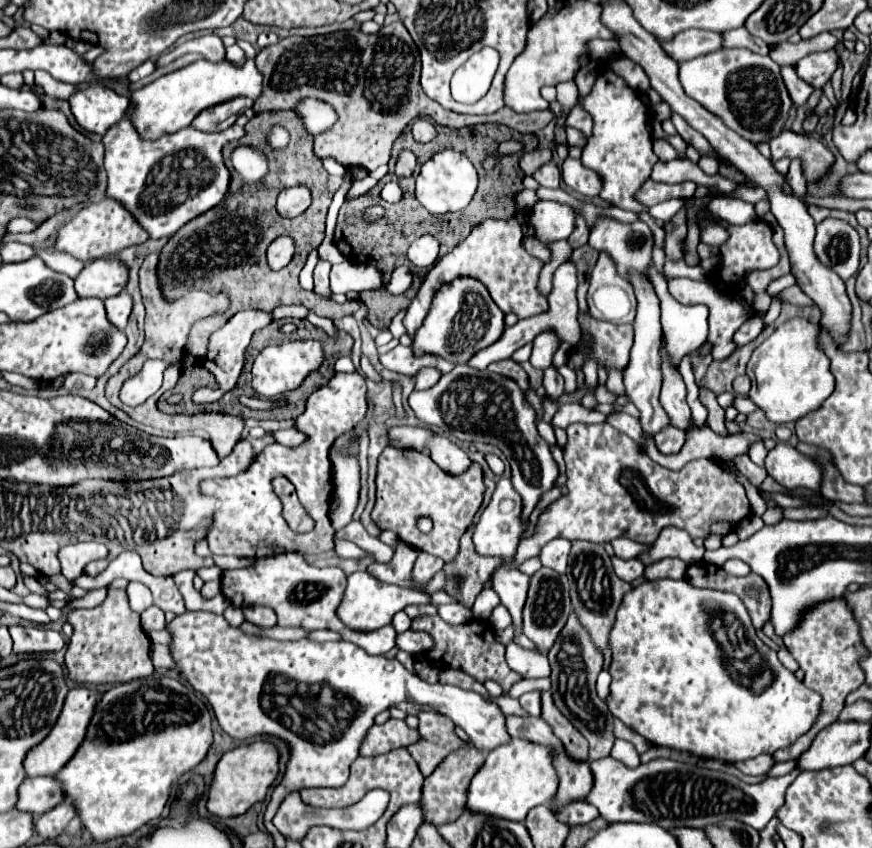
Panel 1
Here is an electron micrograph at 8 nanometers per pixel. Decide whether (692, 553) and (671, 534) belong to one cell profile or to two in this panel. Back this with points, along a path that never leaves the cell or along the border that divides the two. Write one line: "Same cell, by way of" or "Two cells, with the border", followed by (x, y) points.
Same cell, by way of (681, 542)

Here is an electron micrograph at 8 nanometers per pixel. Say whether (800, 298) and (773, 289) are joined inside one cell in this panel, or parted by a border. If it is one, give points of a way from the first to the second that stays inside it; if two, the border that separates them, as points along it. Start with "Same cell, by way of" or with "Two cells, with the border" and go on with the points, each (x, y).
Two cells, with the border (778, 295), (779, 293), (785, 291), (785, 289), (788, 289), (789, 287), (792, 287), (793, 285), (797, 284)

